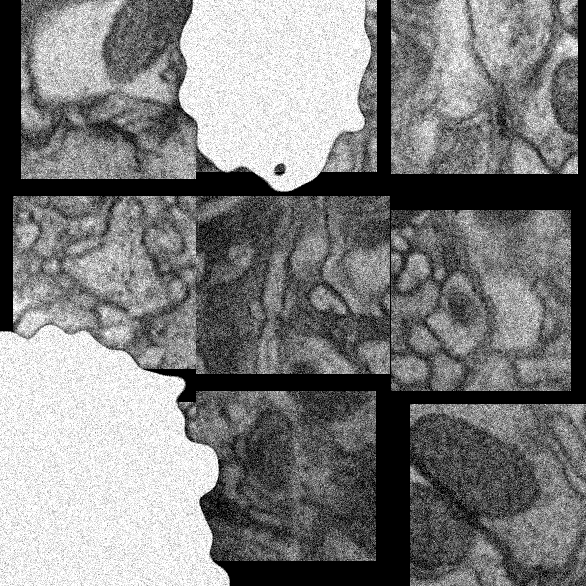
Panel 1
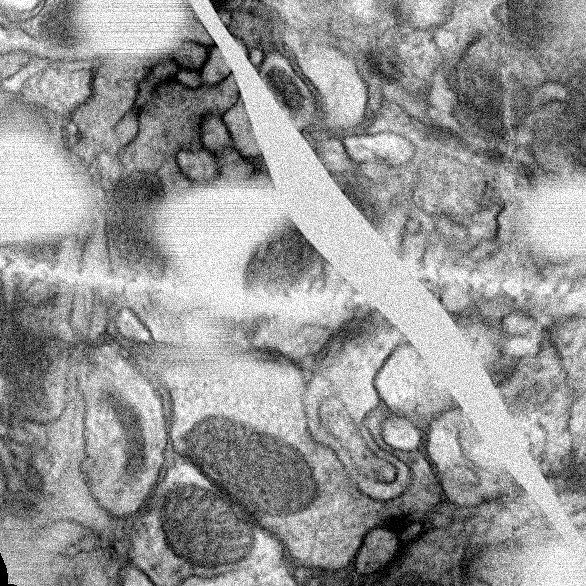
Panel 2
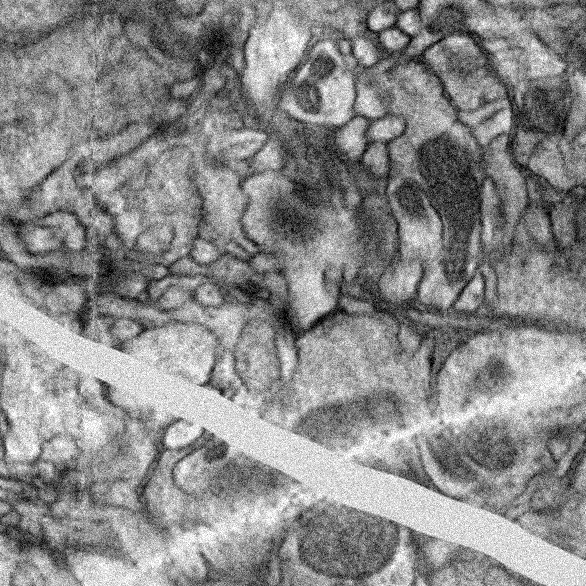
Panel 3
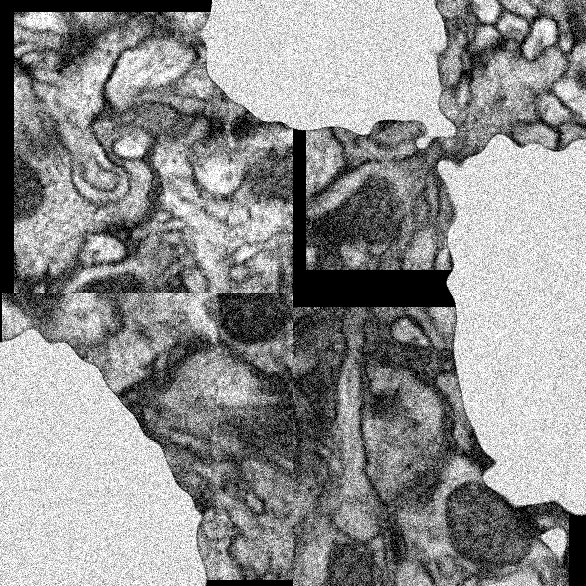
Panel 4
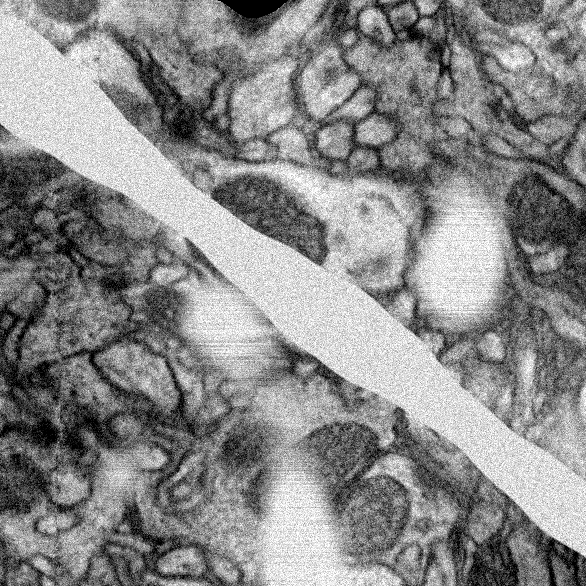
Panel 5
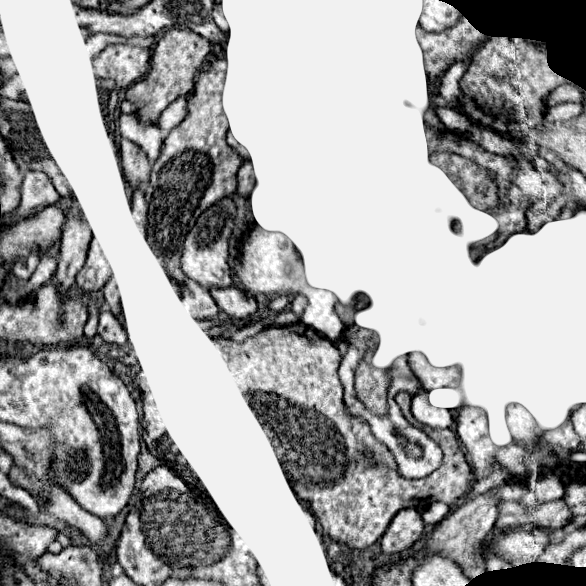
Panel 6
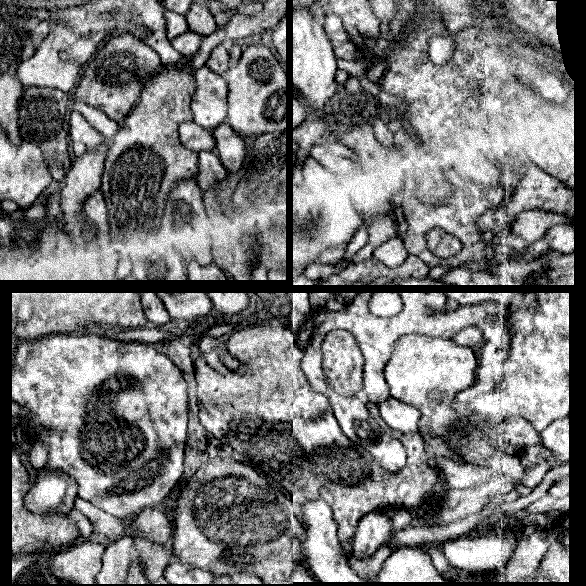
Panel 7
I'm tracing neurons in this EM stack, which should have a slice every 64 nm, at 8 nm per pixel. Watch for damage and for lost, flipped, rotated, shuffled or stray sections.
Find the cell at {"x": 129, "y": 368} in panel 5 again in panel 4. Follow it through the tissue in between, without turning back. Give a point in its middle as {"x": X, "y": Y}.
{"x": 158, "y": 64}

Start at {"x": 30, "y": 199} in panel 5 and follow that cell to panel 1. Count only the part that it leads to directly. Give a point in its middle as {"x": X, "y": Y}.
{"x": 306, "y": 514}

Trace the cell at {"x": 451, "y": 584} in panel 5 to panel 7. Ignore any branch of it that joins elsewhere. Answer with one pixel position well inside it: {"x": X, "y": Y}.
{"x": 186, "y": 577}

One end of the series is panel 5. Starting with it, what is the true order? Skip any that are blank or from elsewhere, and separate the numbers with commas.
5, 4, 1, 2, 6, 3, 7

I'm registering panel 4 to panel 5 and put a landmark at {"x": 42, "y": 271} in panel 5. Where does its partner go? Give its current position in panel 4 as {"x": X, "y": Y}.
{"x": 230, "y": 528}

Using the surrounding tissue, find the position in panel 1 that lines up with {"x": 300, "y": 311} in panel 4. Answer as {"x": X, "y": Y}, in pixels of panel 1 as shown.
{"x": 219, "y": 279}

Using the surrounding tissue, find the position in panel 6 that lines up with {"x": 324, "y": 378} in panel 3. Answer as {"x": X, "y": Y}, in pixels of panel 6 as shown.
{"x": 315, "y": 385}

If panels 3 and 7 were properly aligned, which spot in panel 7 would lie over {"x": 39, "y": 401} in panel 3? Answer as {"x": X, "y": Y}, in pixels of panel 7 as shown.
{"x": 542, "y": 384}

